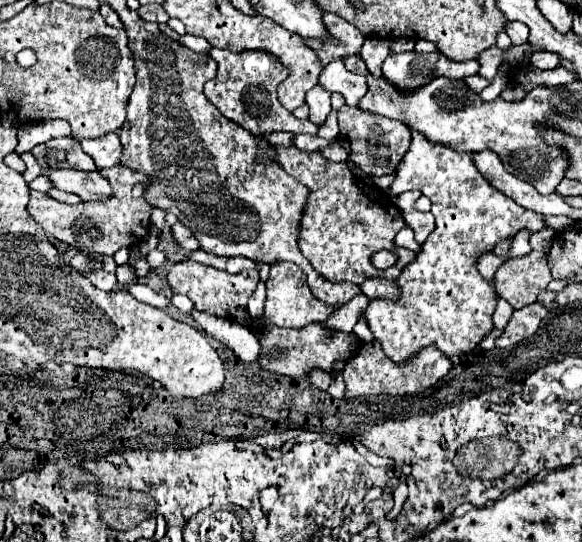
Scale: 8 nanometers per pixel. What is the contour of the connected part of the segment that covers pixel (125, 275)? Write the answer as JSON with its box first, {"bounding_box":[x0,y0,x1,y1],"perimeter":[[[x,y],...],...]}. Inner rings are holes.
{"bounding_box":[115,266,137,286],"perimeter":[[[119,266],[117,268],[117,272],[115,272],[115,276],[117,276],[117,282],[121,284],[121,286],[125,286],[125,284],[131,284],[131,282],[135,282],[137,280],[137,276],[135,276],[135,272],[133,272],[133,268],[131,266]]]}

